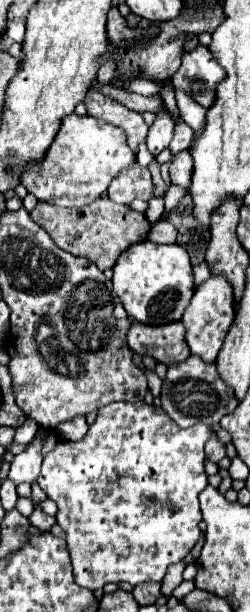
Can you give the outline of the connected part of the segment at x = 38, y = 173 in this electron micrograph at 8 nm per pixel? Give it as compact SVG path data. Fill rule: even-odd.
M69 114L69 116L65 116L61 120L61 128L59 128L53 144L45 152L43 160L27 164L27 168L21 170L19 180L21 180L21 184L31 194L37 196L37 200L53 202L57 206L87 206L93 200L97 200L107 190L109 182L117 176L117 172L123 170L123 168L127 168L133 160L135 160L135 154L129 150L127 138L125 138L125 134L123 134L121 128L115 128L111 124L105 124L105 122L95 120L91 116Z

